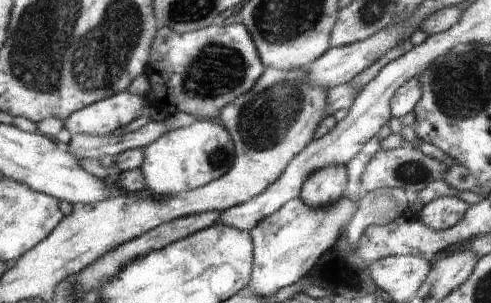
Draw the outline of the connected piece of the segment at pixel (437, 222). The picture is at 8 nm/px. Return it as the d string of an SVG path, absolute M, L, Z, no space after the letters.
M439 197L424 205L417 214L420 220L435 231L446 230L458 224L469 204L455 197Z

